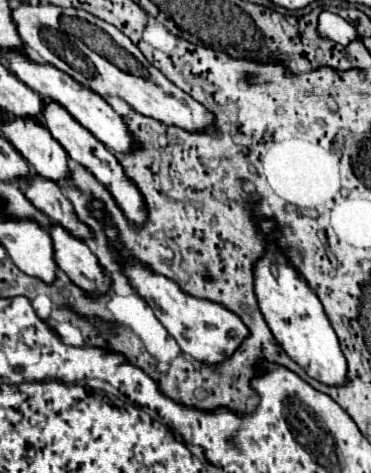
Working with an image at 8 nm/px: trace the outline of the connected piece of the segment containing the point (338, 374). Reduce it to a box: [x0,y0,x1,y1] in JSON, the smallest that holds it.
[255,243,349,387]

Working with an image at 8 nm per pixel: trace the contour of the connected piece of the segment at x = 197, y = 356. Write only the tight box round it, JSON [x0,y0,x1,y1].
[125,261,249,367]

